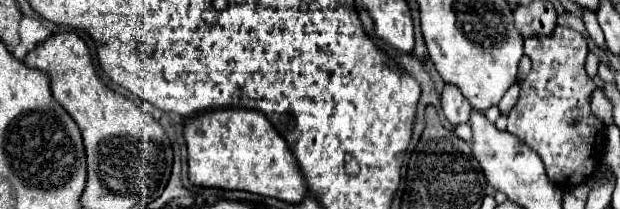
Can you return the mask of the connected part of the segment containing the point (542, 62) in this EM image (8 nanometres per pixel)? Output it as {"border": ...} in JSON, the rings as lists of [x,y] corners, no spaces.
{"border":[[[557,26],[551,36],[535,36],[525,40],[525,54],[531,60],[531,72],[519,82],[519,100],[507,116],[507,132],[533,148],[545,164],[545,172],[557,186],[577,186],[593,176],[604,149],[604,124],[591,112],[591,94],[597,88],[585,72],[589,44],[585,36],[567,26]]]}

